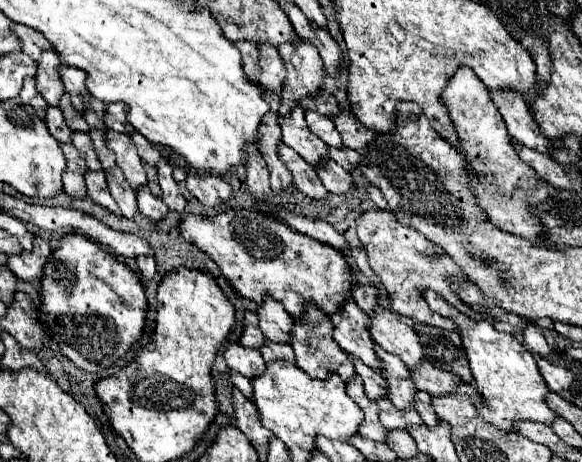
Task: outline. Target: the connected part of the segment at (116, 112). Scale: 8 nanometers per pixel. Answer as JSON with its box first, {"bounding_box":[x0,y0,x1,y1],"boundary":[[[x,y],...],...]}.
{"bounding_box":[104,103,128,133],"boundary":[[[122,103],[108,105],[104,123],[106,123],[108,129],[114,129],[118,133],[128,133],[126,131],[126,125],[128,125],[128,121],[126,121],[126,105],[122,105]]]}

